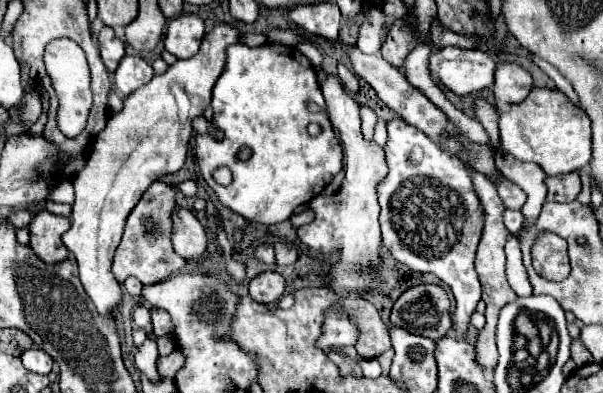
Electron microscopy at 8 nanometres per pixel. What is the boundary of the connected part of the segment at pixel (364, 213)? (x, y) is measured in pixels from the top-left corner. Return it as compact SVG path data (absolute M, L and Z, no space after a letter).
M328 76L328 80L322 84L322 94L326 98L326 110L330 114L332 126L336 126L342 148L344 148L344 162L346 162L346 176L342 180L342 186L332 196L316 196L310 200L310 208L314 210L314 220L310 224L304 224L298 228L298 238L302 244L306 244L314 252L332 254L340 252L340 260L332 266L328 278L328 290L336 294L334 306L330 306L324 314L324 326L322 334L316 342L320 350L328 350L330 346L356 346L358 342L358 326L350 318L350 314L344 312L344 300L348 296L364 296L370 290L378 286L378 272L386 268L382 252L382 232L380 232L380 206L376 200L376 186L386 176L386 158L384 148L378 146L374 140L364 140L360 130L360 114L358 114L358 102L348 96L348 92L342 88L340 80L334 76Z

